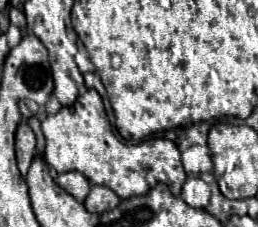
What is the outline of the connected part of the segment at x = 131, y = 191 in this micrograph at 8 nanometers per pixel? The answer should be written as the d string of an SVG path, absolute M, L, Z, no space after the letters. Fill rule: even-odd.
M86 90L70 108L60 108L54 116L42 120L42 132L46 138L44 158L58 172L76 170L84 174L92 184L112 188L120 198L142 196L158 182L164 182L174 196L180 194L186 180L186 172L180 162L180 150L166 138L126 141L110 126L102 98L96 90Z

